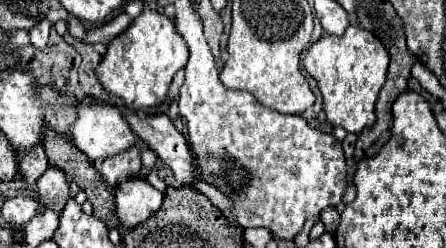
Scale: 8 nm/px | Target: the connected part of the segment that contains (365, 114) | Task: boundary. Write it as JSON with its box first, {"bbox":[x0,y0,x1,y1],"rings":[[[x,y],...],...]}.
{"bbox":[303,27,389,133],"rings":[[[349,27],[341,37],[325,33],[311,45],[303,67],[317,81],[323,95],[323,109],[327,121],[341,125],[349,133],[361,133],[375,123],[375,101],[385,83],[389,55],[383,43],[361,27]]]}

